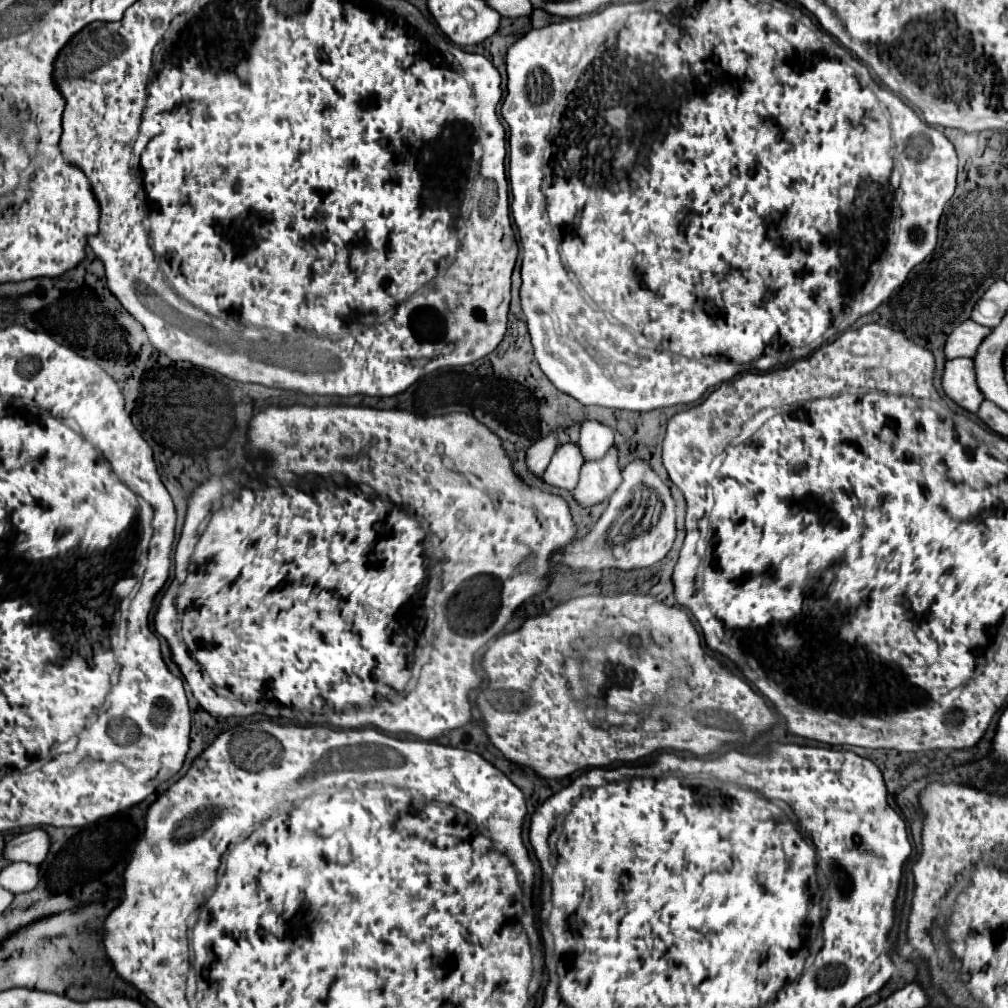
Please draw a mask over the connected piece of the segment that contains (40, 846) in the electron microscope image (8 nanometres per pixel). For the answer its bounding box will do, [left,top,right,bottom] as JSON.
[4,829,52,863]

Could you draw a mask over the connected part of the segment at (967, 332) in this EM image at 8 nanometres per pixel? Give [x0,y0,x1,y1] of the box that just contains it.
[946,319,990,359]

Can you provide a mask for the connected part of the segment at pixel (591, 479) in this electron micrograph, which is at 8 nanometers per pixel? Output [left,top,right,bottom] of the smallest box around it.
[572,445,622,507]

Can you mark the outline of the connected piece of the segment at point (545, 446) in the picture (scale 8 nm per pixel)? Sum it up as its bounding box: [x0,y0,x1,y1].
[526,431,560,477]

